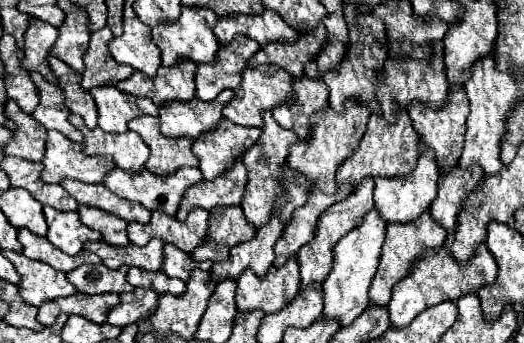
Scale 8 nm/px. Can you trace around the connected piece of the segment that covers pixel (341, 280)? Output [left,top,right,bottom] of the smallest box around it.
[323,208,385,326]

